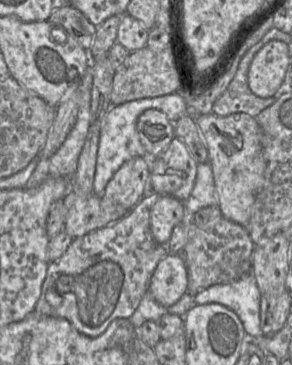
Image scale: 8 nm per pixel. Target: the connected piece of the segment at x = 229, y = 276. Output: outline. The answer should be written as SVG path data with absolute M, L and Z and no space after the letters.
M225 217L203 225L191 222L182 256L188 272L188 293L196 295L211 285L228 283L251 272L255 244L246 227Z

